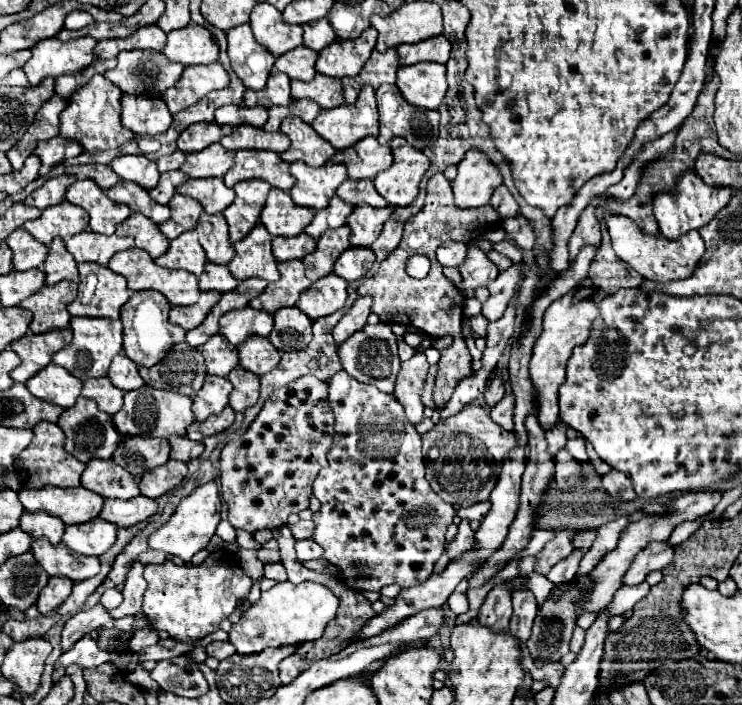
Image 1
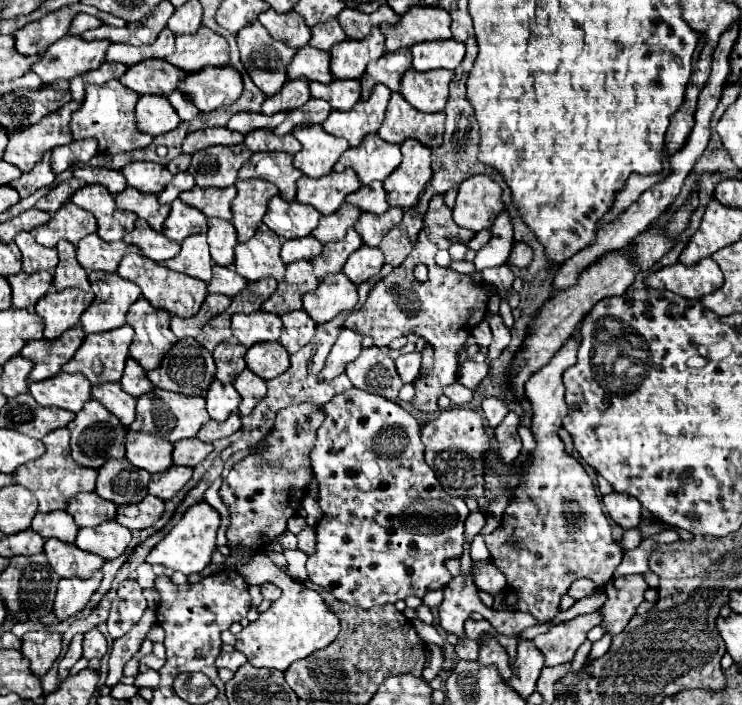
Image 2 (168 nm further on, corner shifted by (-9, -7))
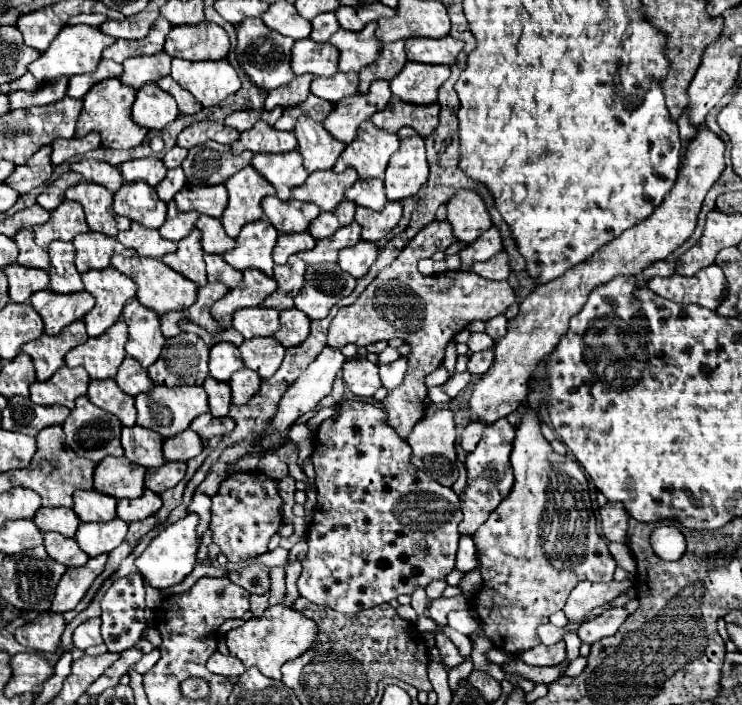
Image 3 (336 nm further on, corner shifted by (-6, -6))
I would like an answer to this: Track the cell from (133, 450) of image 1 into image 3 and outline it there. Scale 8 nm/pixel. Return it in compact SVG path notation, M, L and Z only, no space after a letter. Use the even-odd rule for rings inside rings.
M122 427L122 447L124 455L142 467L154 469L164 463L162 435L146 427Z

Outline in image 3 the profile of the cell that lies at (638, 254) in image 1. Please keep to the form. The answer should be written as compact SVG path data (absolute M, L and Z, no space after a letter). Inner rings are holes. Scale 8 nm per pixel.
M710 265L702 271L698 271L694 277L652 277L648 281L648 287L674 303L696 303L706 309L716 309L718 303L724 299L726 293L726 277L718 265Z

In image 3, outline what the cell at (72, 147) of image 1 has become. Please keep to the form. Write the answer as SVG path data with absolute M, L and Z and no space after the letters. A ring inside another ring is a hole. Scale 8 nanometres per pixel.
M88 133L86 137L72 137L72 139L58 139L52 143L52 163L60 165L64 161L70 161L76 155L82 155L86 151L100 147L100 135Z

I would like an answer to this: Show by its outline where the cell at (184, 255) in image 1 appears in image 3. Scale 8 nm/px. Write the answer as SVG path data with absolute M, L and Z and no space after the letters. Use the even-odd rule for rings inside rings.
M190 231L188 237L180 239L178 249L170 255L164 255L164 263L190 279L196 285L206 285L206 269L204 269L204 251L200 245L200 231Z

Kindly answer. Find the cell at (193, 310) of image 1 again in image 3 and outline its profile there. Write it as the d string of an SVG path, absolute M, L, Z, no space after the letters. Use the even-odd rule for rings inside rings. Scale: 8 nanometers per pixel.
M176 311L176 313L166 313L160 317L160 323L162 323L162 333L164 337L174 337L180 333L180 327L178 327L178 321L184 319L184 313L182 311Z

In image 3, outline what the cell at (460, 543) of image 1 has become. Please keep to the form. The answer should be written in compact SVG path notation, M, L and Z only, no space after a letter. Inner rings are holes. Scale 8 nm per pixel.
M442 633L436 635L436 647L438 647L438 651L440 651L440 663L442 663L446 669L454 669L456 665L460 665L460 663L464 661L464 659L460 657L456 645L454 645L448 637L444 637Z

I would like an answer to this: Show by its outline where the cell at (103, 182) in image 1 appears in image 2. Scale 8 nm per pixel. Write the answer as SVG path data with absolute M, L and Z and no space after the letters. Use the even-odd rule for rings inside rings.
M79 166L75 170L75 178L85 180L87 184L101 184L105 186L113 196L127 188L127 180L119 170L111 168L91 168L91 166Z

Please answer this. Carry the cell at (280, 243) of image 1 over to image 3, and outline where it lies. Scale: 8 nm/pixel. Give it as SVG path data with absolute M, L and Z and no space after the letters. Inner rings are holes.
M306 231L302 235L280 235L278 243L272 251L274 255L274 263L286 263L290 255L300 253L300 251L308 251L316 245L316 239Z

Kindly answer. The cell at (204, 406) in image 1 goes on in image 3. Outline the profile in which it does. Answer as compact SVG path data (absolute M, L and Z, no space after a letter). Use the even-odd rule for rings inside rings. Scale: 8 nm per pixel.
M206 377L204 379L204 385L202 385L208 393L208 403L210 403L210 413L214 417L226 417L228 415L228 407L232 403L232 391L230 391L230 385L228 383L222 383L222 381L216 381L212 377Z

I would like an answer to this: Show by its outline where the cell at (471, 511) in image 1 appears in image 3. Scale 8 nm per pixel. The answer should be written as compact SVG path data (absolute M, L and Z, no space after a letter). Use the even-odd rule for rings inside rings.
M470 537L460 539L460 549L458 549L458 557L456 557L456 569L460 573L468 573L476 567L476 547L472 543Z

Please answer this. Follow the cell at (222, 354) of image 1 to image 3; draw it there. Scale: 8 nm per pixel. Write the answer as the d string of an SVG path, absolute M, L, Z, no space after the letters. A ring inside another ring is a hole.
M218 343L210 349L210 377L218 379L218 381L228 381L232 377L232 373L236 373L238 369L244 367L240 351L236 345L232 343Z

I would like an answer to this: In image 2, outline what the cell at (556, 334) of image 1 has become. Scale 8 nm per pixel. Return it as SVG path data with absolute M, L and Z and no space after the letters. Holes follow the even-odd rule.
M571 336L547 364L525 382L525 396L533 404L531 432L535 434L537 450L531 452L525 482L515 490L515 502L503 512L501 528L485 536L493 564L507 576L507 586L521 596L519 610L531 612L539 620L557 616L559 598L573 580L585 576L595 584L605 584L623 558L621 548L611 538L607 516L589 474L565 452L565 444L559 438L561 420L567 412L561 376L575 364L577 348L579 338ZM509 536L515 536L521 546L507 546Z

